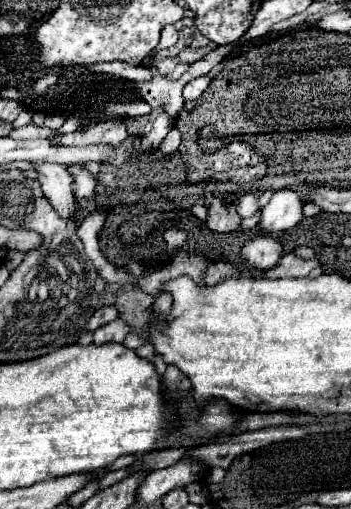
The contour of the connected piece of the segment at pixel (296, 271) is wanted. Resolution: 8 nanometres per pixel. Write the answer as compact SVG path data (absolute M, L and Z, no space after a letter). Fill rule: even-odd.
M284 254L280 264L268 272L264 272L264 276L280 276L280 278L302 278L302 276L308 276L310 270L318 268L318 260L312 258L312 260L302 260L302 258L296 258L294 254Z

